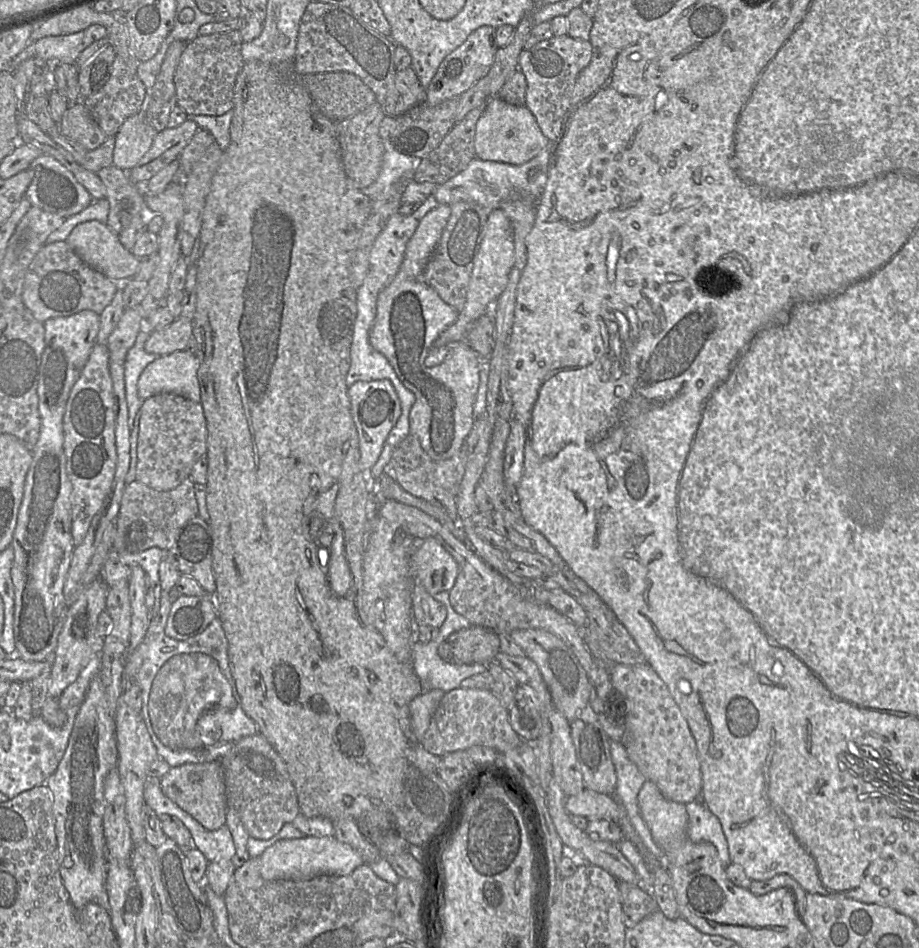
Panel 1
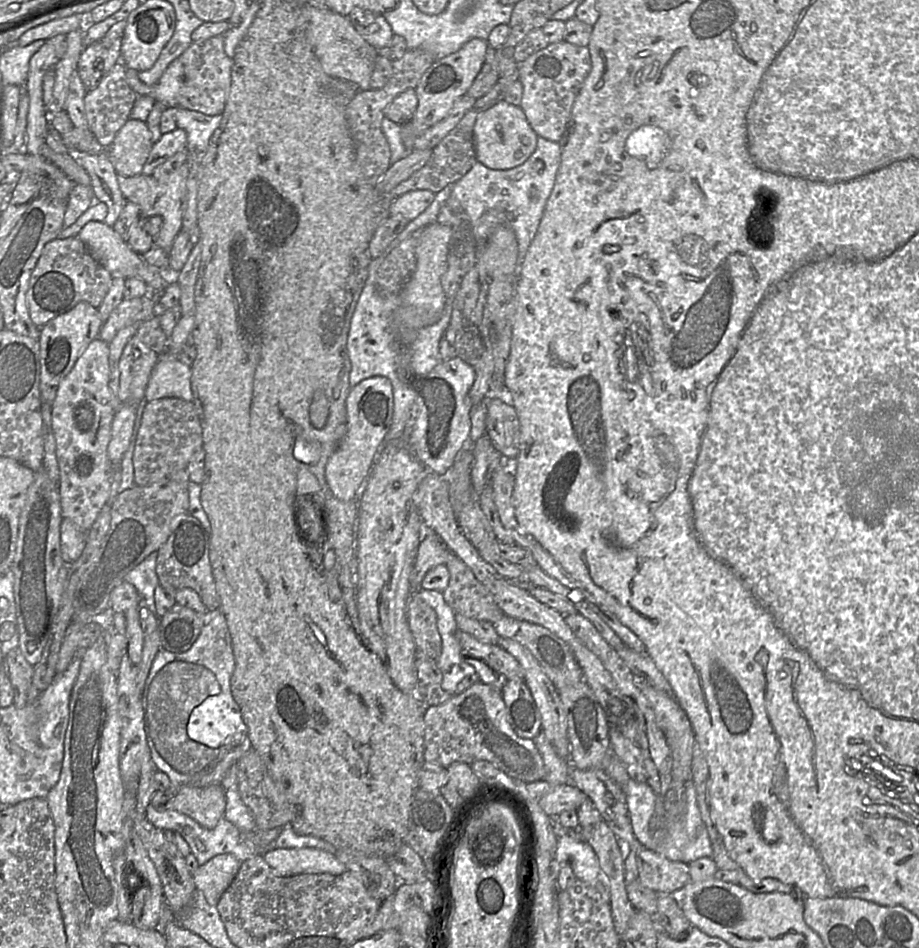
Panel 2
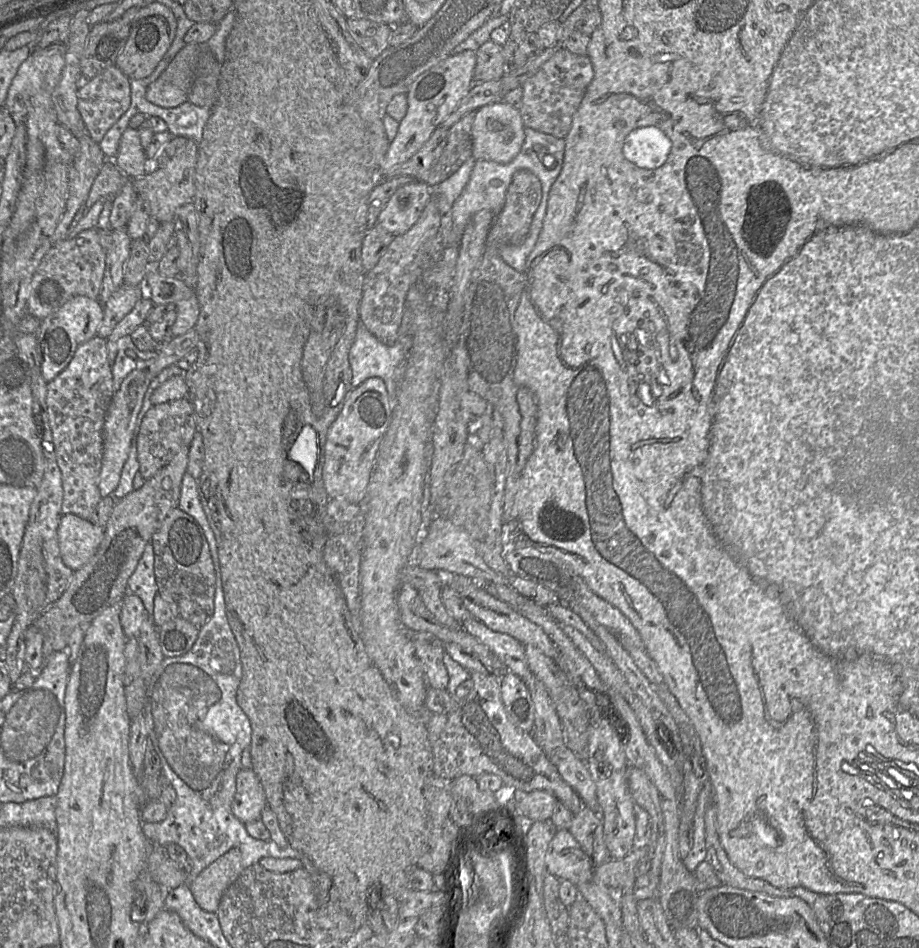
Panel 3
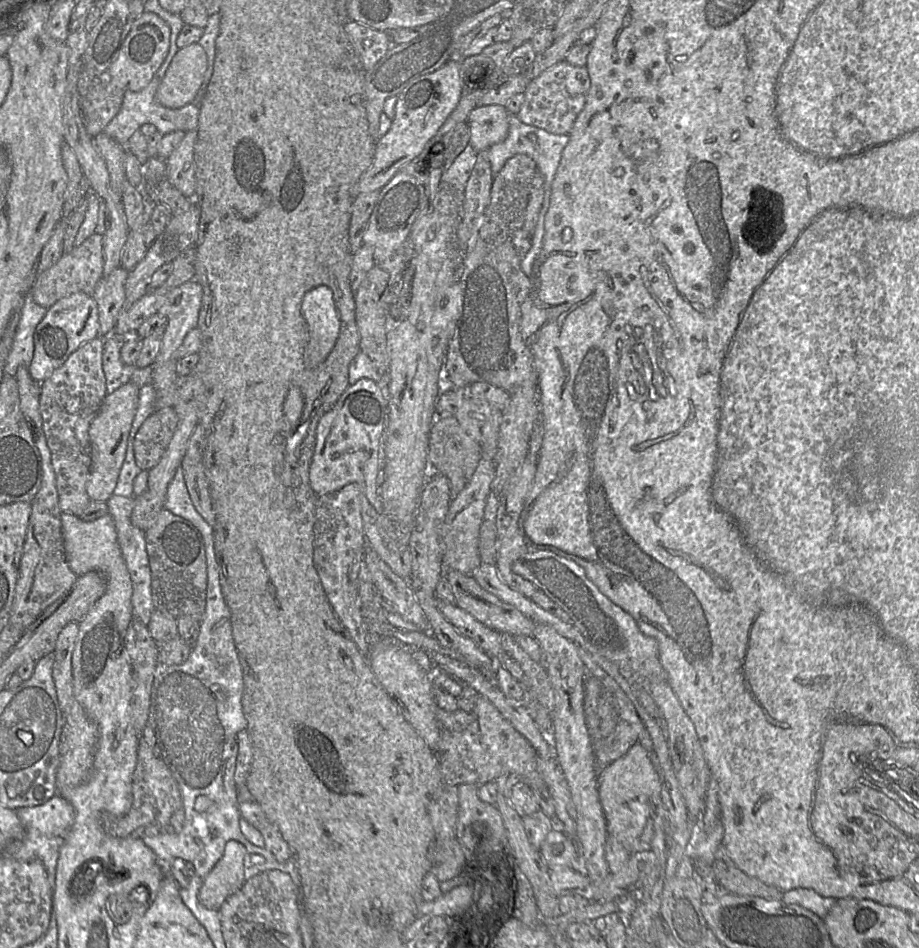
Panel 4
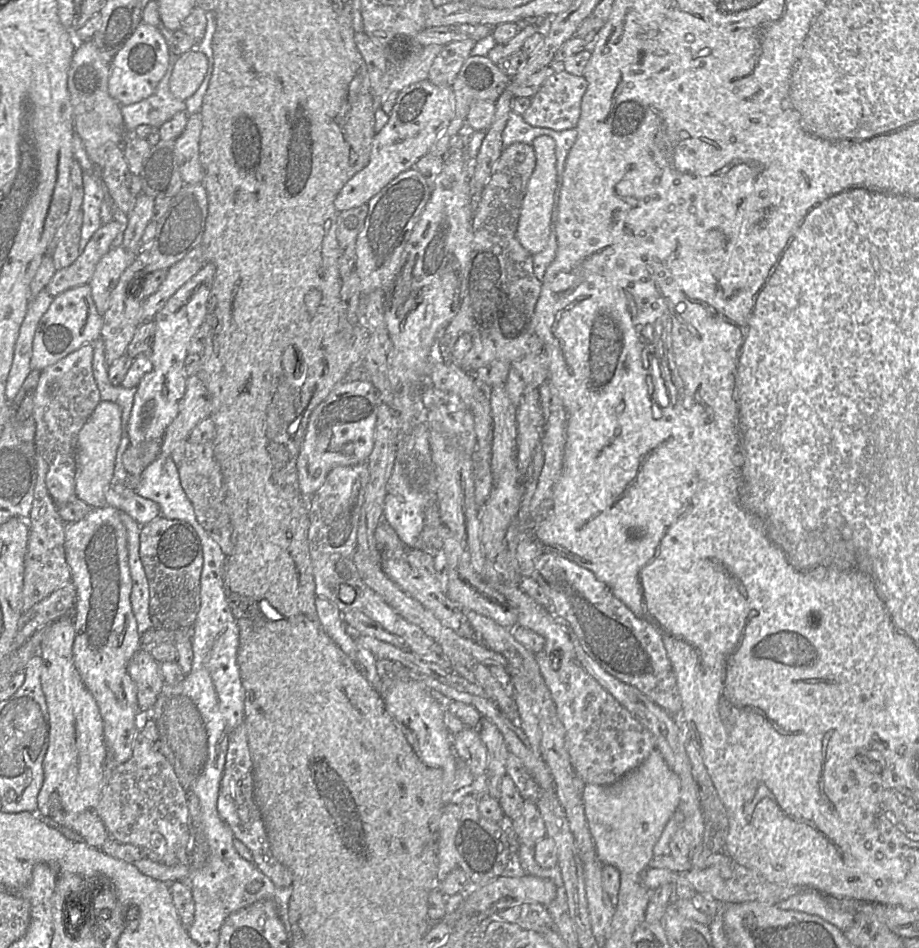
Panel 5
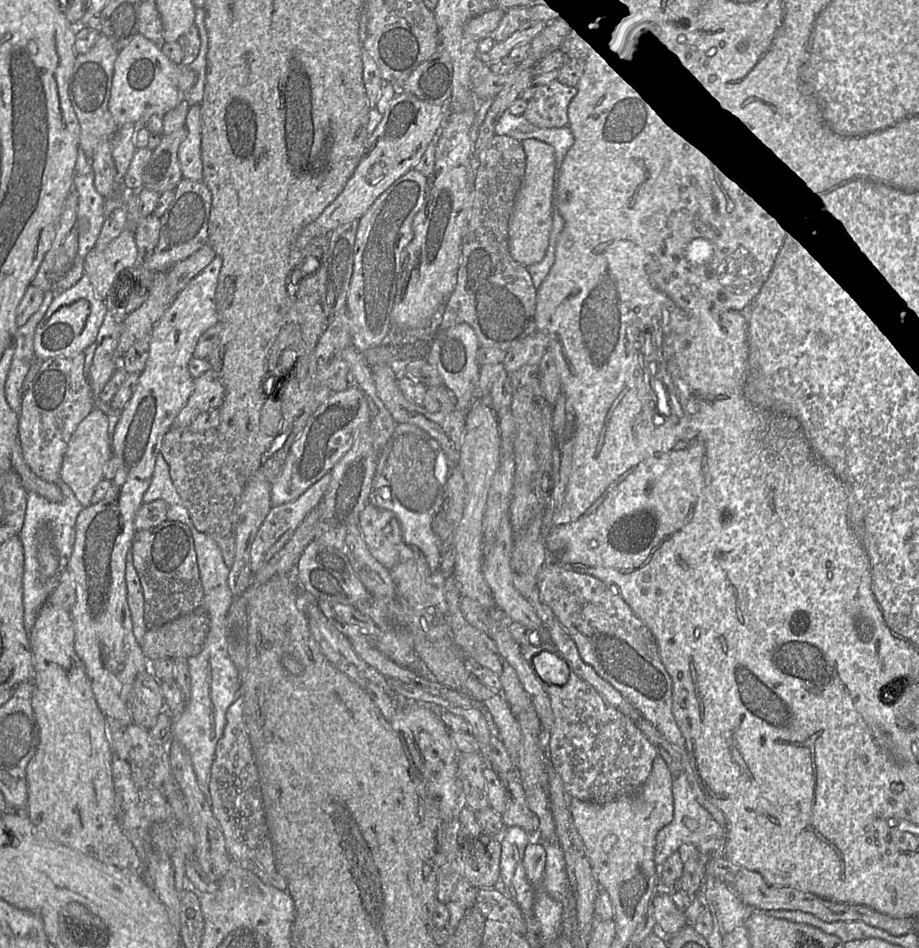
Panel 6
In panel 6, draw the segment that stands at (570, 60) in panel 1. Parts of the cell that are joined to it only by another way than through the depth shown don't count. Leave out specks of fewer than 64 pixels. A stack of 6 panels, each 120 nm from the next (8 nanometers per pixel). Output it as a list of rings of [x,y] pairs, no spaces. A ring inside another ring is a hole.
[[[558,79],[541,85],[528,101],[523,116],[539,128],[568,126],[568,106],[577,92],[576,86],[567,86]]]

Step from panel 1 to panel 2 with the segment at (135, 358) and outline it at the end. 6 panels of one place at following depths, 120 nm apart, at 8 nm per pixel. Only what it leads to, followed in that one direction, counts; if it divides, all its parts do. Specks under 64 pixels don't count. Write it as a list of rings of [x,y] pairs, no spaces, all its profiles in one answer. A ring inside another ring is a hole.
[[[137,335],[125,345],[119,361],[119,397],[122,404],[137,406],[145,398],[145,390],[151,372],[160,360],[160,353],[147,347]],[[138,349],[140,357],[134,361],[133,351]]]

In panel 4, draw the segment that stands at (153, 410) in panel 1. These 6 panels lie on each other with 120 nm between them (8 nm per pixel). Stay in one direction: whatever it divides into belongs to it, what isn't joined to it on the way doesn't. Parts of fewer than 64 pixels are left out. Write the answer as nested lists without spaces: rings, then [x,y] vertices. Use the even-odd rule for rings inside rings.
[[[174,407],[156,409],[141,425],[134,438],[134,457],[137,466],[150,471],[167,450],[178,424]]]

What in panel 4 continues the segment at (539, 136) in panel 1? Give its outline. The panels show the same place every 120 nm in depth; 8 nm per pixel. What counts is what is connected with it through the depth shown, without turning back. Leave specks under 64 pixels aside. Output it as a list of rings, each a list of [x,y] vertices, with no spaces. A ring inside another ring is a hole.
[[[503,105],[475,107],[468,116],[470,144],[477,153],[503,141],[509,131],[509,111]]]

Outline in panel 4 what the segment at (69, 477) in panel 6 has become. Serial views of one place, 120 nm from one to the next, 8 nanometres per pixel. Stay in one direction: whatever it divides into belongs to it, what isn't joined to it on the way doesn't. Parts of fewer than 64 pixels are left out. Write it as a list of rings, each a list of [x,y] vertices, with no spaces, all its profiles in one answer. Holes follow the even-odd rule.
[[[127,383],[107,394],[89,427],[91,444],[91,470],[86,491],[91,501],[107,502],[113,495],[125,454],[127,440],[138,407],[139,390],[133,383]]]

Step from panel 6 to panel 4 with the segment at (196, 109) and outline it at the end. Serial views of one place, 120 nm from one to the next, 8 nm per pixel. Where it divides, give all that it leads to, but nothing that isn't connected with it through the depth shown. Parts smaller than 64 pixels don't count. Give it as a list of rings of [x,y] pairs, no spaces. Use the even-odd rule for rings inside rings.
[[[197,129],[186,132],[166,163],[168,181],[189,199],[194,199],[196,189],[194,147],[197,137]]]

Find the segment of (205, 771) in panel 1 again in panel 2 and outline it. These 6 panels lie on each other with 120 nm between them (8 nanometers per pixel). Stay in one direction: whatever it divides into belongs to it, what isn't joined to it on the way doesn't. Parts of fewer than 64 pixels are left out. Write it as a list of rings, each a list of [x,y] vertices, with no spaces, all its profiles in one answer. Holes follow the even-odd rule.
[[[221,784],[171,786],[166,790],[156,790],[149,804],[158,811],[176,810],[190,816],[202,827],[212,829],[224,817],[226,798]]]

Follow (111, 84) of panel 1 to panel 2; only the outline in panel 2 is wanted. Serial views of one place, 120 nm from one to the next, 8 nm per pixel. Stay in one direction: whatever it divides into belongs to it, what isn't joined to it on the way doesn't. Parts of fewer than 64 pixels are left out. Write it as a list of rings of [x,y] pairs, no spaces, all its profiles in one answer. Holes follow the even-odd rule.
[[[120,54],[120,60],[101,79],[98,86],[93,90],[87,91],[84,96],[85,116],[89,130],[102,148],[107,149],[110,147],[118,130],[129,119],[137,97],[138,95],[127,83],[126,66]]]

